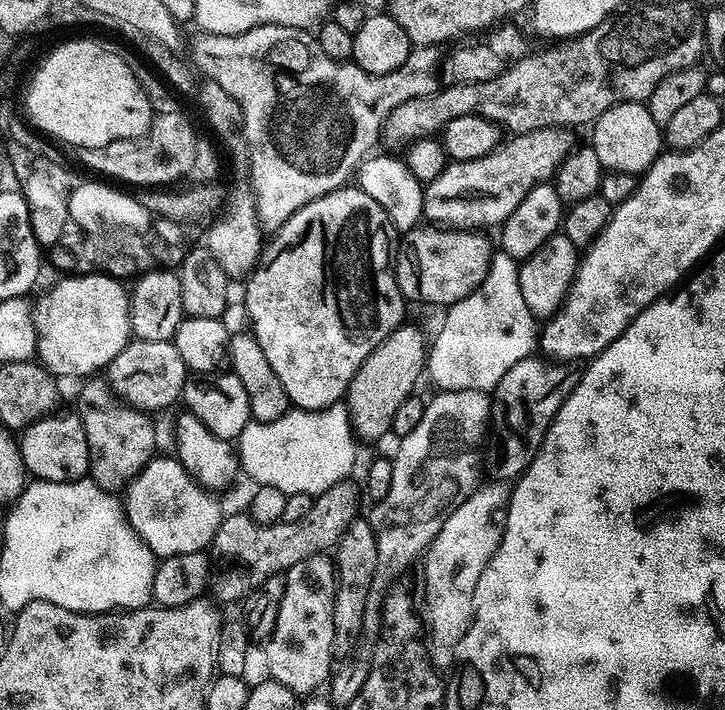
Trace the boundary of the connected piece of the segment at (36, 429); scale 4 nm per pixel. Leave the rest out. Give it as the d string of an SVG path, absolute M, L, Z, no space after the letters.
M75 411L68 412L65 416L56 415L43 416L19 433L24 471L29 477L50 482L85 479L88 476L86 430Z

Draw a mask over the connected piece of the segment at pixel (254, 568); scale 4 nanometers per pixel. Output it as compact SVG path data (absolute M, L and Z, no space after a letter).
M352 482L335 484L313 499L310 514L298 518L298 522L281 520L274 524L260 524L251 515L243 515L225 515L210 545L210 556L214 561L210 592L217 596L215 599L221 605L232 604L243 596L251 597L266 578L287 573L289 568L306 558L331 553L346 526L357 519L356 488Z

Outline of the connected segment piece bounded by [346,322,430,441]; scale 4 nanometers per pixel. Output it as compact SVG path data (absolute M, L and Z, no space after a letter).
M399 324L385 340L358 366L348 387L346 407L352 417L352 425L361 441L376 440L392 431L394 414L406 398L417 391L416 383L424 372L424 359L430 356L430 340L416 324Z

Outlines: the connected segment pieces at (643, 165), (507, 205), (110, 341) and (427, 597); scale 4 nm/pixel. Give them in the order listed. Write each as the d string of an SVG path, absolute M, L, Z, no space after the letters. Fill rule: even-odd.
M635 100L610 106L591 125L590 147L598 154L601 169L609 172L635 172L643 174L662 151L662 126L654 122L647 103ZM661 144L661 145L660 145Z
M543 128L533 132L521 132L508 138L512 140L505 139L497 144L494 150L490 150L490 154L482 154L482 158L445 164L438 178L423 185L423 219L448 230L488 230L484 228L492 227L495 229L503 224L506 218L510 218L510 214L514 214L518 202L522 202L522 198L526 198L526 194L534 186L549 183L555 177L556 169L574 146L572 135L573 133L566 128Z
M68 274L53 286L49 292L44 292L40 296L40 301L35 301L32 310L32 322L36 328L36 356L39 363L44 365L44 369L47 372L51 372L53 376L57 378L63 378L63 376L80 376L79 378L88 378L99 370L107 369L108 363L117 356L117 354L128 345L128 341L132 336L132 323L130 322L130 310L128 309L128 301L130 299L130 292L127 287L123 288L121 281L115 276L109 276L107 274Z
M487 482L473 487L471 494L442 522L442 530L428 545L424 564L424 614L423 623L428 632L428 648L436 656L451 657L462 634L472 621L474 586L500 545L504 514L508 506L510 488L504 482Z

